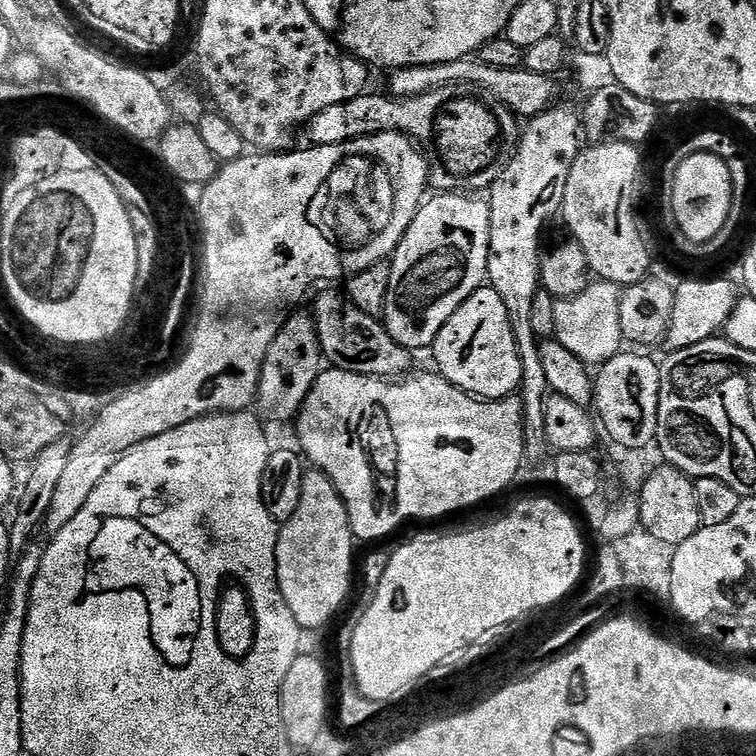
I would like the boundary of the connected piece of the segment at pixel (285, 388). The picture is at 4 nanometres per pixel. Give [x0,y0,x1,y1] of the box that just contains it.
[258,314,322,421]

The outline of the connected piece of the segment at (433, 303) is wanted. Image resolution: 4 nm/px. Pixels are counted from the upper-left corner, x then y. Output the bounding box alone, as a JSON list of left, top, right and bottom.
[382,194,490,350]

